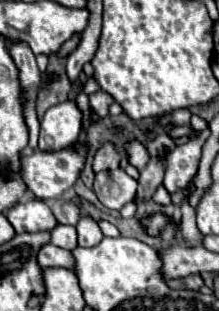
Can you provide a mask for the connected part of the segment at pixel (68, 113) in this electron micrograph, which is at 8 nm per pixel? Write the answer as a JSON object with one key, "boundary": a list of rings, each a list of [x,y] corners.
{"boundary":[[[64,101],[50,107],[40,123],[40,151],[60,151],[74,145],[82,129],[82,115],[74,101]]]}

